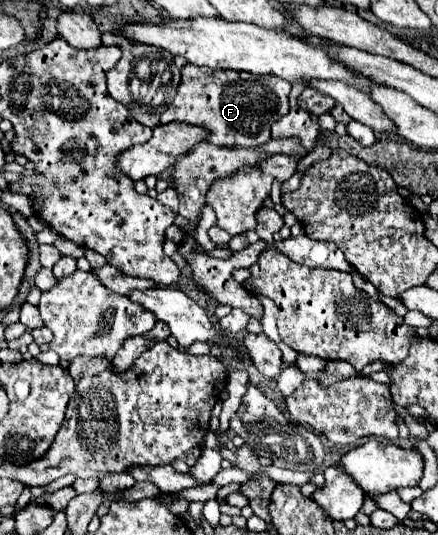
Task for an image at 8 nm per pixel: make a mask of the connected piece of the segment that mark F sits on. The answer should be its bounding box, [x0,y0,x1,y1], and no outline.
[161,65,291,147]

